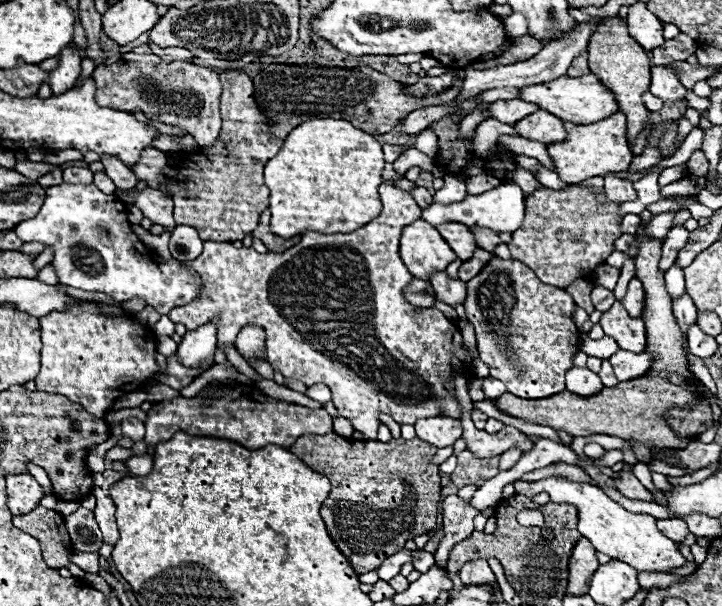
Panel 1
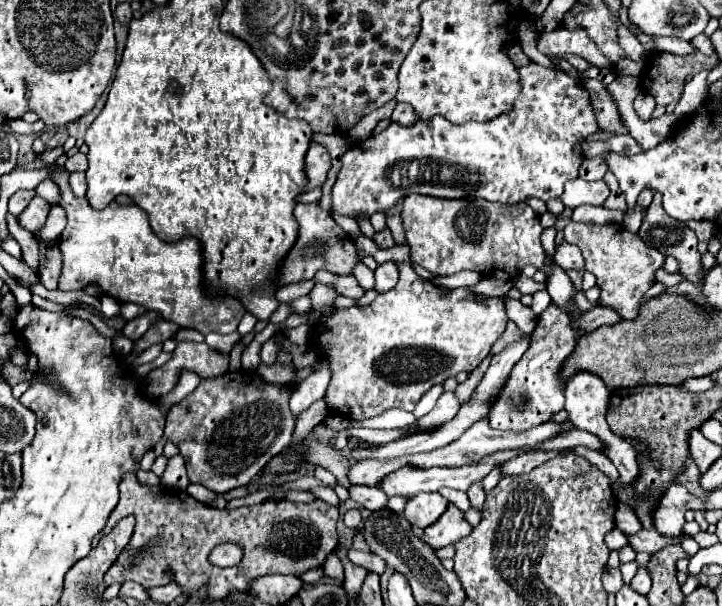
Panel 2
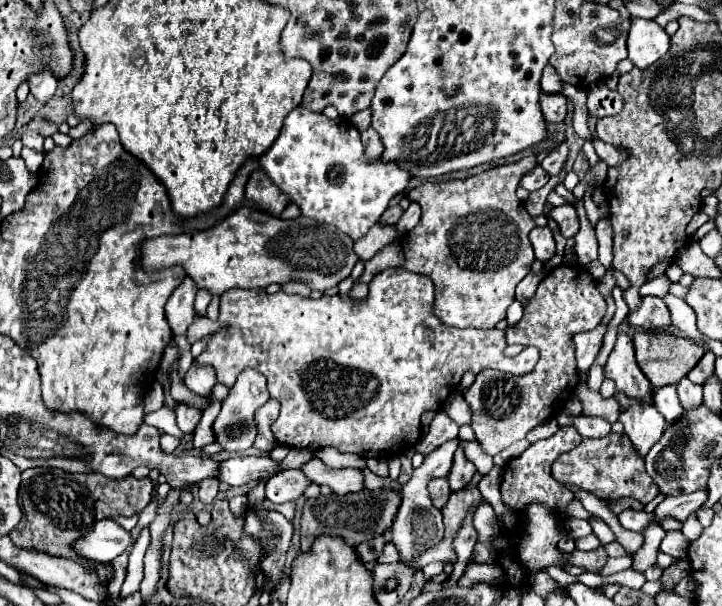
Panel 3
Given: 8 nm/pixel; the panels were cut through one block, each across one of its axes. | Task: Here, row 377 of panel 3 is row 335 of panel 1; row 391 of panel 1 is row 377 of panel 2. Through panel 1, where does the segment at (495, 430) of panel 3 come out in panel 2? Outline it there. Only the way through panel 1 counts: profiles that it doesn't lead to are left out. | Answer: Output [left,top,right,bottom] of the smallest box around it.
[488,304,576,432]

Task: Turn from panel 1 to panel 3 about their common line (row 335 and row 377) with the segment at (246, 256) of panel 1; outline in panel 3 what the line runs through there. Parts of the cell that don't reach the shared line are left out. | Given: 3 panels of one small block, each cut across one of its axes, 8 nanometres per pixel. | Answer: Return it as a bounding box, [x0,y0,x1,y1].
[194,268,540,458]

